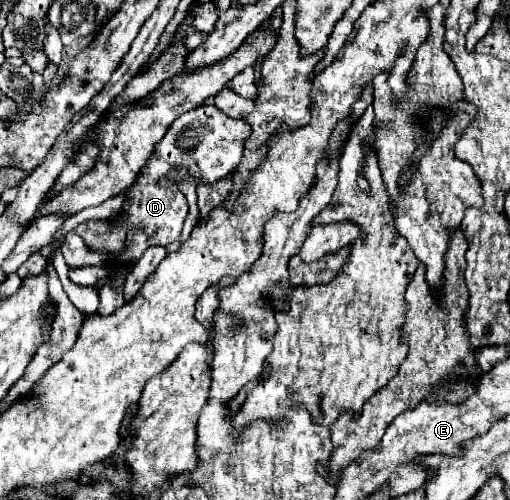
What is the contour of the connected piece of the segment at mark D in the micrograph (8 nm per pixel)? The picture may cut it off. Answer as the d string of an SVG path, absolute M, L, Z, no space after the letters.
M201 105L193 111L187 111L185 115L177 117L161 143L157 143L153 155L127 193L123 213L113 217L111 221L85 221L77 227L77 235L85 239L85 245L89 249L107 249L113 255L113 261L123 265L135 263L151 245L169 245L177 241L187 211L185 195L169 181L169 169L179 167L181 171L189 171L197 183L213 183L223 175L229 175L239 165L245 141L249 137L249 123L227 117L215 105Z

